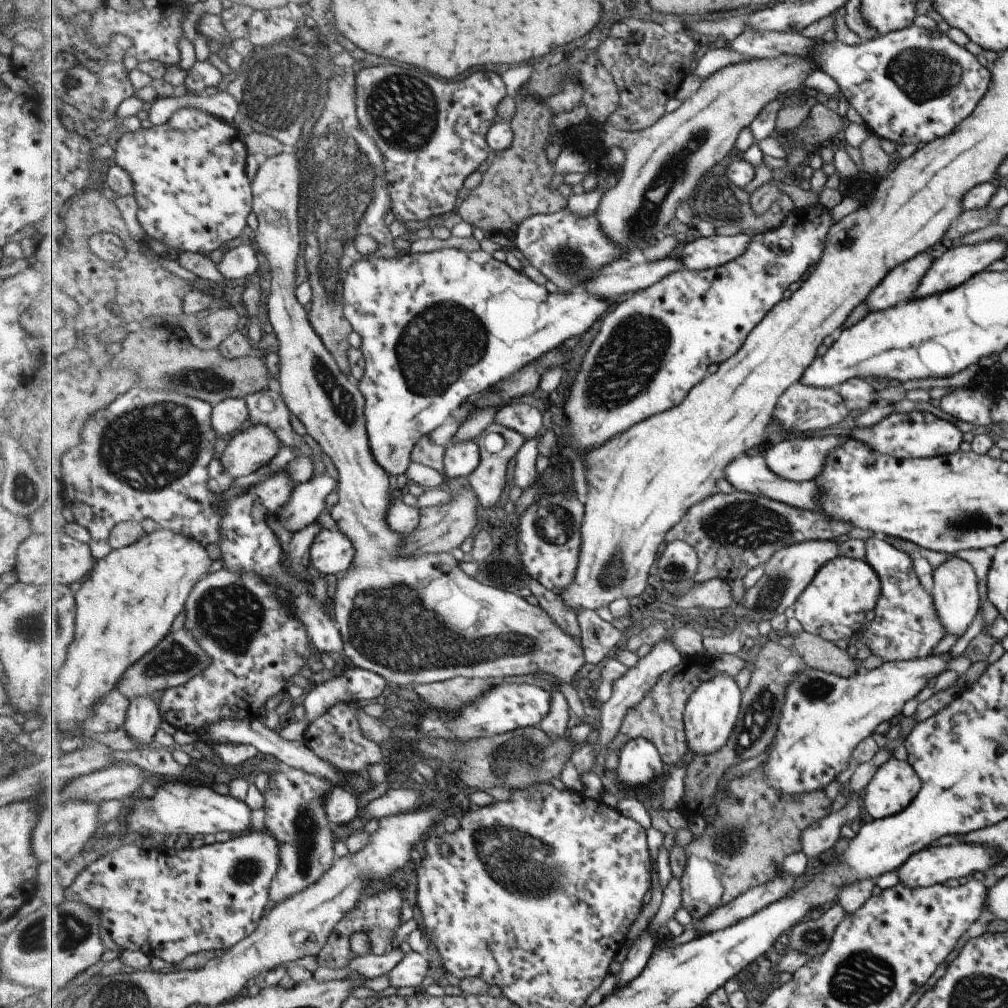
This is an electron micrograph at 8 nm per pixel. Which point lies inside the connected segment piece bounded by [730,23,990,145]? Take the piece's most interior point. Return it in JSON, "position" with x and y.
{"position":[914,85]}

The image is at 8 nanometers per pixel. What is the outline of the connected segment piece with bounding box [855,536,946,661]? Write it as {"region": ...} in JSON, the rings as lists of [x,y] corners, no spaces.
{"region":[[[882,537],[867,538],[865,546],[865,560],[872,565],[879,579],[879,596],[874,606],[873,620],[864,624],[857,632],[857,647],[866,646],[870,654],[880,657],[883,661],[907,661],[925,658],[933,652],[937,642],[946,635],[945,628],[939,624],[939,618],[933,608],[933,598],[919,584],[912,568],[912,555],[895,549],[883,540]]]}

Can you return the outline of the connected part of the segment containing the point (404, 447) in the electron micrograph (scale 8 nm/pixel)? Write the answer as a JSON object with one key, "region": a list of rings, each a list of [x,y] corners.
{"region":[[[444,248],[425,254],[412,254],[401,258],[385,258],[377,255],[363,257],[353,264],[345,277],[344,308],[345,316],[353,324],[354,332],[360,335],[362,343],[360,349],[366,360],[366,369],[363,378],[358,380],[361,392],[366,398],[366,419],[368,420],[369,444],[372,445],[373,456],[390,475],[405,474],[412,461],[413,449],[425,436],[431,434],[435,428],[448,421],[449,416],[473,394],[481,394],[495,384],[509,380],[511,376],[539,360],[545,353],[558,348],[570,338],[577,338],[587,330],[592,329],[595,321],[608,314],[613,307],[613,300],[605,300],[603,296],[595,296],[585,290],[575,290],[571,294],[551,293],[544,285],[539,285],[531,278],[527,278],[523,271],[510,268],[506,261],[495,260],[492,255],[479,249],[475,252],[465,252],[456,248]]]}

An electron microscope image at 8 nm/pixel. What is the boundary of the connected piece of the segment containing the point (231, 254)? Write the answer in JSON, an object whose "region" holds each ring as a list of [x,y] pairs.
{"region":[[[241,244],[225,251],[218,268],[227,279],[242,280],[251,278],[259,270],[258,253],[248,244]]]}

